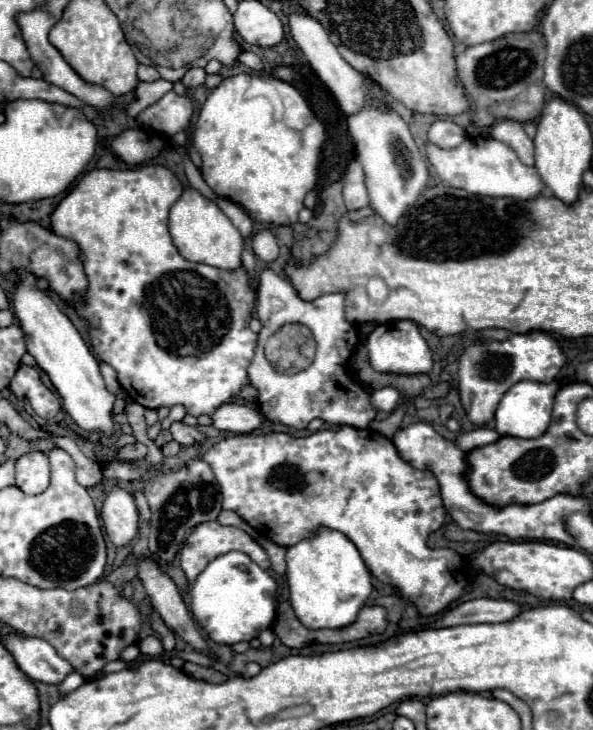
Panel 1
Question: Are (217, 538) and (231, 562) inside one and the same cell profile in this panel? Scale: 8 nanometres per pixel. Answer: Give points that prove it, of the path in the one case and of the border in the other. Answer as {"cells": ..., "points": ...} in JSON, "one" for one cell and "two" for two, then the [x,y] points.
{"cells":"two","points":[[196,580],[197,576],[209,565],[209,562],[232,551],[244,552],[247,556],[251,557],[253,562],[259,564],[261,568],[268,569]]}

